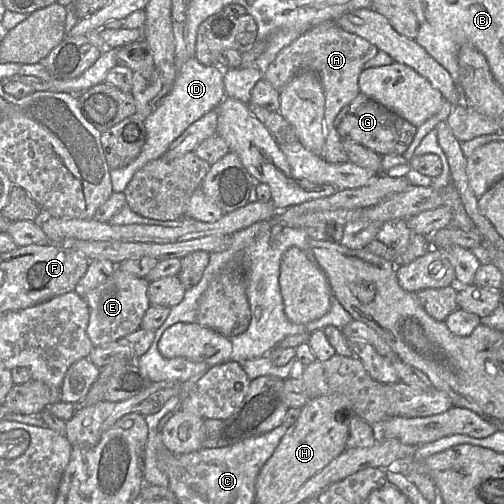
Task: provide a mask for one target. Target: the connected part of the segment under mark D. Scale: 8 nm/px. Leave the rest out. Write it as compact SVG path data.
M196 57L189 58L177 73L170 93L160 106L144 119L146 142L138 155L129 165L111 169L110 176L114 192L122 193L134 174L148 162L161 158L170 145L195 121L217 106L226 97L223 69L218 66L205 66Z

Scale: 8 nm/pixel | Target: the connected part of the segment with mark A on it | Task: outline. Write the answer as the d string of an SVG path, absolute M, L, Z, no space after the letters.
M335 22L319 23L283 48L263 74L276 90L283 87L299 72L312 71L316 73L322 83L325 94L324 120L325 144L320 157L333 164L345 163L348 160L341 138L334 127L334 120L344 106L350 103L360 93L358 79L364 70L364 64L375 57L379 50L367 40L342 30Z

